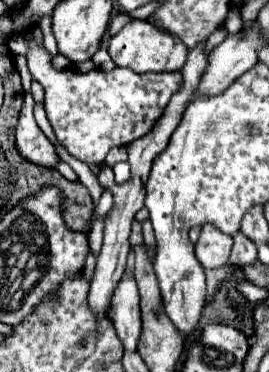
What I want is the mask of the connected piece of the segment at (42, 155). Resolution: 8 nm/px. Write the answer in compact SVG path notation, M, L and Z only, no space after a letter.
M26 93L24 97L20 119L16 125L16 147L20 155L30 163L52 169L56 169L58 165L58 155L54 151L54 145L46 139L46 135L40 131L40 127L34 121L34 101L30 93Z

